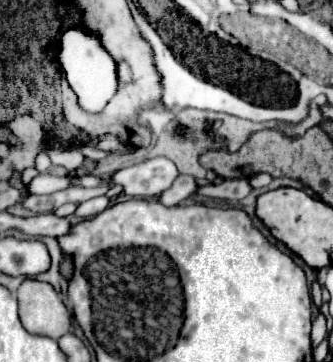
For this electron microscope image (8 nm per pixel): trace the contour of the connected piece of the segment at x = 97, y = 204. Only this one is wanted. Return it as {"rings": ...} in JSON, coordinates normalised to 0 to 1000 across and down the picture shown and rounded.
{"rings":[[[285,544],[285,550],[267,550],[267,555],[255,555],[255,561],[243,561],[243,566],[231,566],[231,577],[225,577],[225,599],[237,599],[237,605],[261,605],[261,599],[279,599],[279,594],[291,594],[303,577],[315,577],[327,566],[327,550],[321,544]]]}

